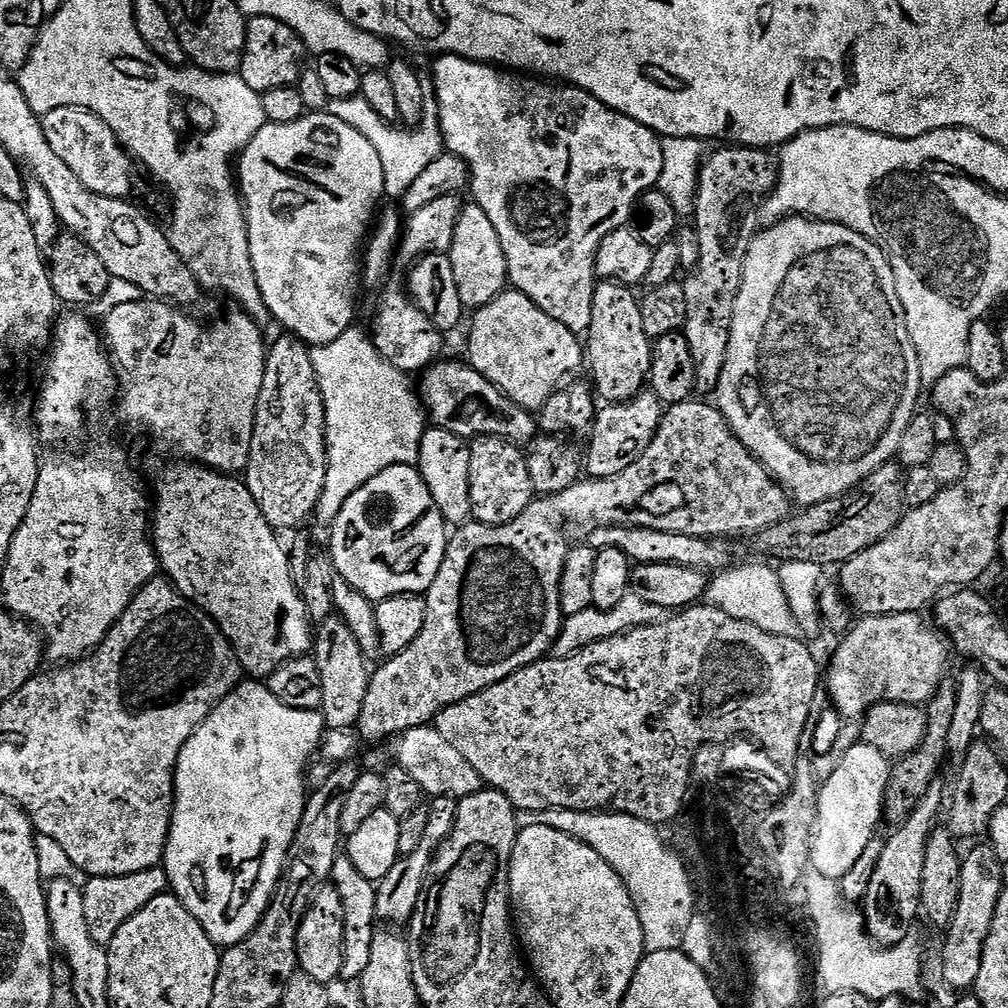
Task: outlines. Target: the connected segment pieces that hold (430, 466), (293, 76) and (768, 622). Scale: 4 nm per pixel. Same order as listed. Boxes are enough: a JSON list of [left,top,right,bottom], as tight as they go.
[[418,426,473,526],[238,17,306,94],[707,564,801,636]]

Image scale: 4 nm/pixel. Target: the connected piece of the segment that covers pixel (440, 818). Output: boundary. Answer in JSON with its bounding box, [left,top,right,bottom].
[376,796,458,926]

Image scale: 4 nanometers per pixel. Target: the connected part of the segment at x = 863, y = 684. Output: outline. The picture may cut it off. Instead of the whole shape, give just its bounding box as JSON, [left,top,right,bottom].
[814,612,950,778]

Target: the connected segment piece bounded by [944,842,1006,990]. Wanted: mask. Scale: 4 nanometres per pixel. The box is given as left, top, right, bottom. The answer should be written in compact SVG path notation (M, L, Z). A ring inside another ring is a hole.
M980 843L983 844L970 849L963 857L958 910L954 910L954 918L948 923L946 929L948 937L944 940L944 960L952 964L953 972L950 984L956 990L972 990L976 987L978 970L982 970L984 947L986 940L990 938L990 928L994 922L994 914L998 910L998 898L1006 882L1005 862L1000 860L990 843Z

